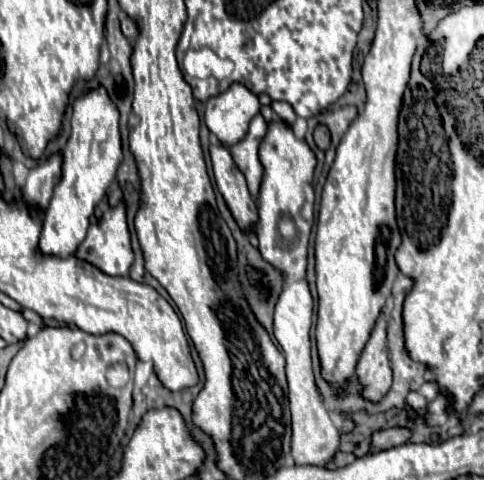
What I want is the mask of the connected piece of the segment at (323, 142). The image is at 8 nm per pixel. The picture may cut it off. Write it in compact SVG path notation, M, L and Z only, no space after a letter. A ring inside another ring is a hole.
M318 124L316 130L314 130L314 142L320 150L326 150L330 146L330 132L324 124Z

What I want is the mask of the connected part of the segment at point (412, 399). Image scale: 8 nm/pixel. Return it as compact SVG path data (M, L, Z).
M410 392L410 394L408 394L408 404L410 404L416 412L420 412L422 416L428 414L428 410L426 410L426 408L428 408L428 402L426 402L418 392Z

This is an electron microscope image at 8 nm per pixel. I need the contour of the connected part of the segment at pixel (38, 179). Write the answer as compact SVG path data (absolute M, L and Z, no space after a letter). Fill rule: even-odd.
M52 154L44 164L38 164L34 170L30 170L28 180L22 188L22 198L28 204L48 208L52 190L60 182L60 176L62 176L62 158L60 154Z

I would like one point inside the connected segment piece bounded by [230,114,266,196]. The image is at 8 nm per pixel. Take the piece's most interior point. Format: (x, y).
(245, 153)

